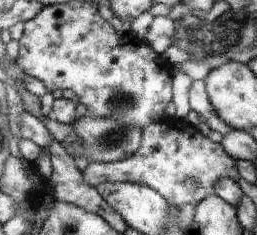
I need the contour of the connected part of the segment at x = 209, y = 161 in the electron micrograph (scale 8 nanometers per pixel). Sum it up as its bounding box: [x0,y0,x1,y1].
[81,117,241,209]

